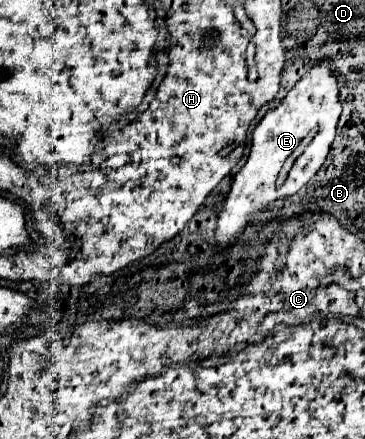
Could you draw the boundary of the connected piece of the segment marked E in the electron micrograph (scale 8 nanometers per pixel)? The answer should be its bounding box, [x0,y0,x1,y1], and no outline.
[215,60,341,268]

